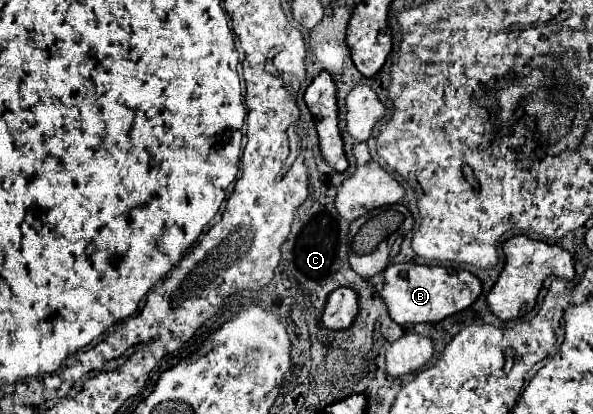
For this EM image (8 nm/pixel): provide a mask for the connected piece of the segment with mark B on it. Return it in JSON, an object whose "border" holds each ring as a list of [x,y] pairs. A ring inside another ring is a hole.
{"border":[[[417,263],[389,265],[383,271],[383,277],[385,287],[381,291],[381,297],[389,307],[391,319],[399,325],[443,321],[445,317],[471,307],[483,291],[481,281],[473,273],[441,265],[417,265]]]}

